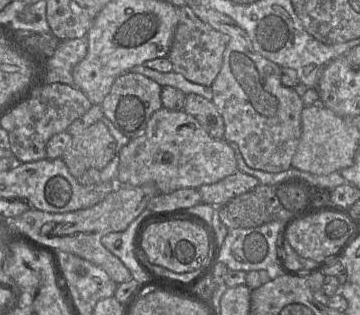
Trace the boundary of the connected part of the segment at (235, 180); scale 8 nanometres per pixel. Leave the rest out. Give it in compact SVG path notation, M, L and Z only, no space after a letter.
M237 170L216 183L200 186L198 191L202 202L212 206L223 206L232 198L250 191L259 184L255 177Z

